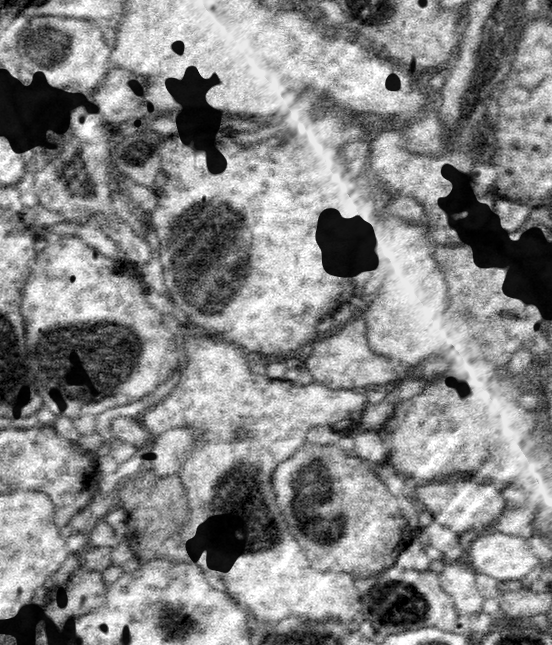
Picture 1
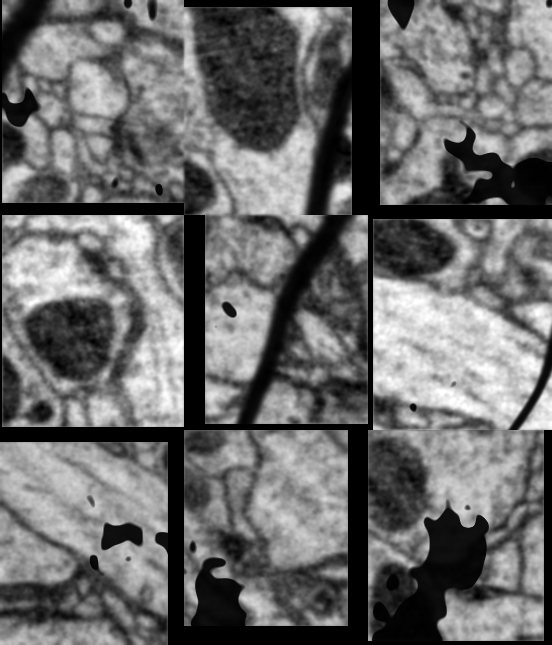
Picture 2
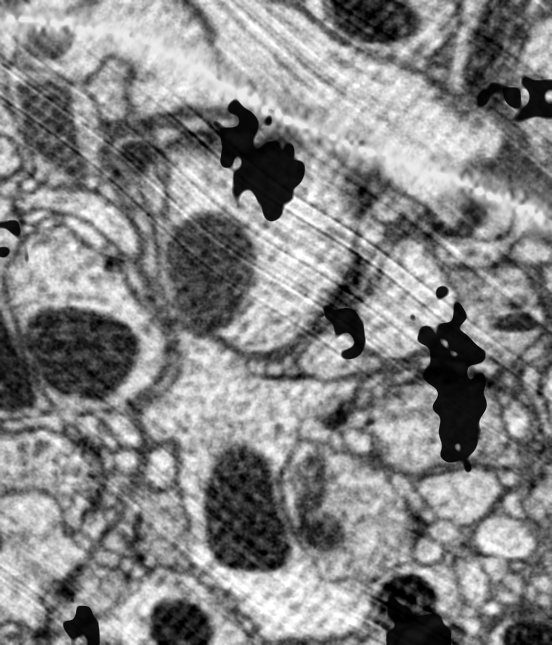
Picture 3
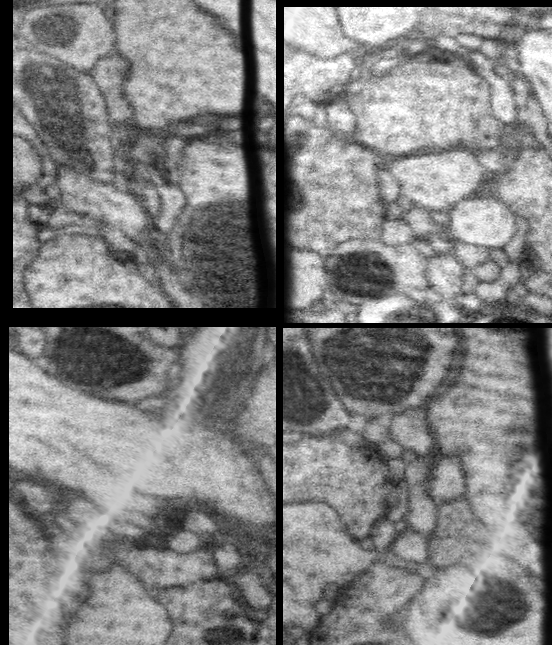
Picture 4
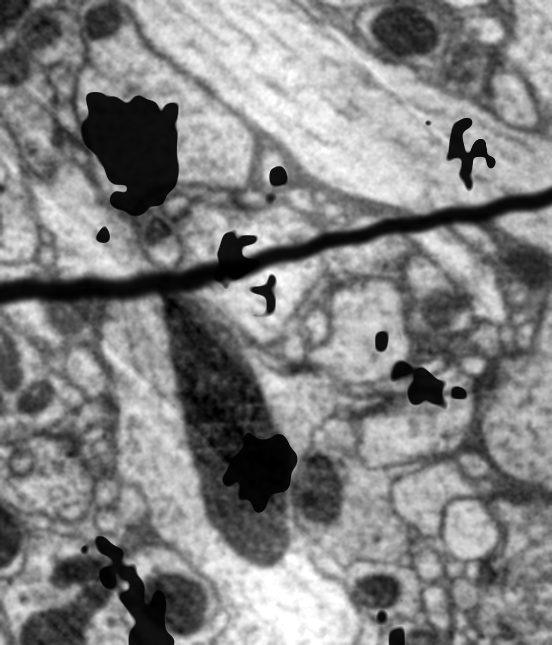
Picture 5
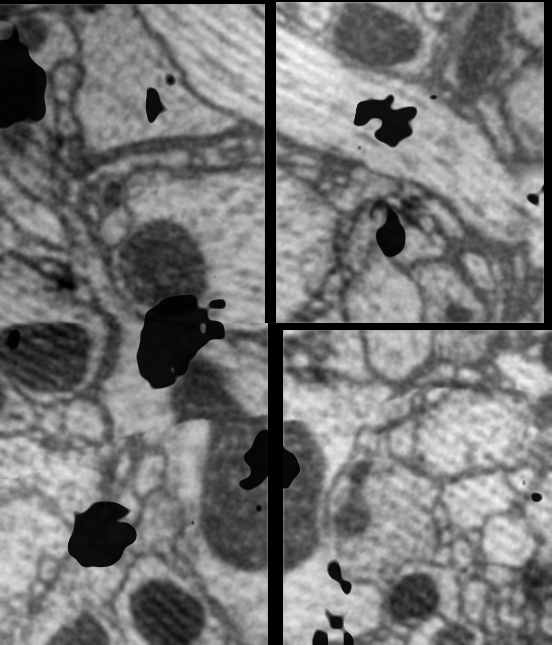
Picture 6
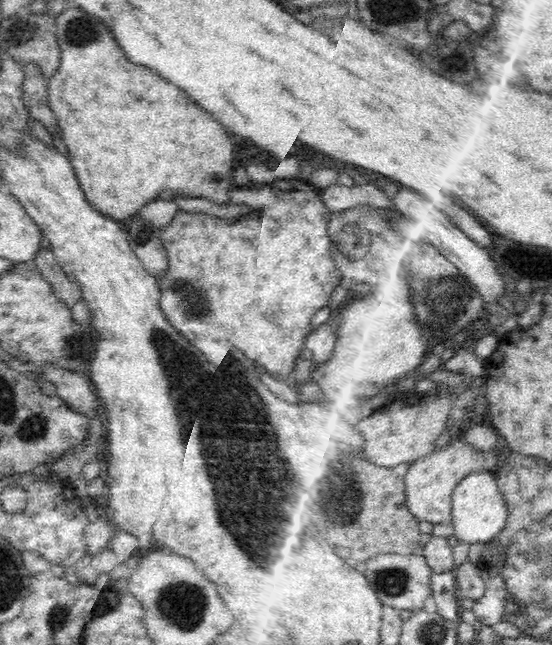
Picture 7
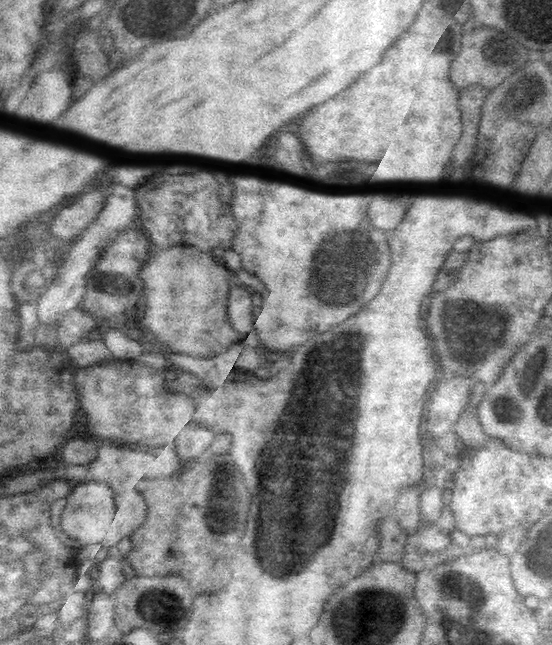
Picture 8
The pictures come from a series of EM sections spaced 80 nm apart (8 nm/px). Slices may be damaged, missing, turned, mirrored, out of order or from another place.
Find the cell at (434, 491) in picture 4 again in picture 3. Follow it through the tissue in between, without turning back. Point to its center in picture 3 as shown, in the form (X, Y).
(159, 468)

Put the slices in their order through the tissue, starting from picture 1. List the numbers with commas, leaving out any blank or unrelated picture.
1, 3, 4, 6, 2, 8, 5, 7

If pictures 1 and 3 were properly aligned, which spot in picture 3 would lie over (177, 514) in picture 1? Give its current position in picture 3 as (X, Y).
(181, 522)

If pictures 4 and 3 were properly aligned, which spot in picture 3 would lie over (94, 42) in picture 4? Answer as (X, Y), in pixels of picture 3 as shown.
(84, 45)

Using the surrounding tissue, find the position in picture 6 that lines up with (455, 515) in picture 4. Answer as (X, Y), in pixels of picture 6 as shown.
(158, 497)

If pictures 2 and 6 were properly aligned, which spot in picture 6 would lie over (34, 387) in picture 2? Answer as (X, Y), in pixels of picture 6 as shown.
(9, 394)

